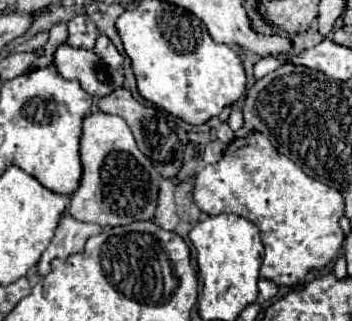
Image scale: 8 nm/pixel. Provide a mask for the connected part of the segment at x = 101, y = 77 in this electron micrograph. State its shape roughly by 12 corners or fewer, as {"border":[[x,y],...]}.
{"border":[[60,45],[54,65],[92,97],[124,83],[120,69],[94,51]]}

